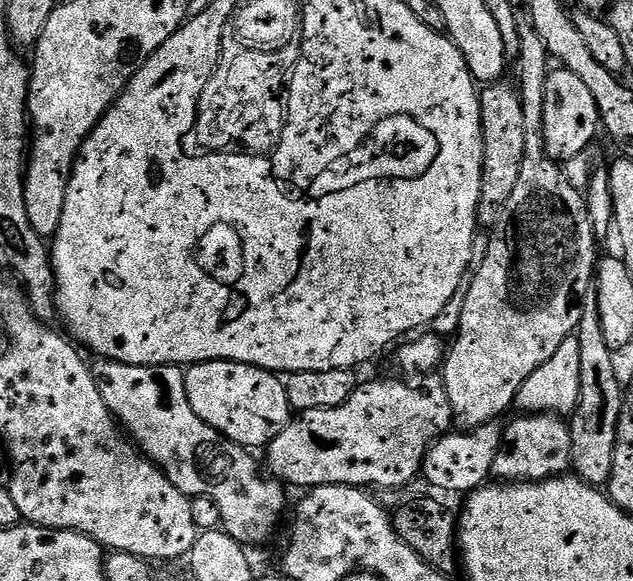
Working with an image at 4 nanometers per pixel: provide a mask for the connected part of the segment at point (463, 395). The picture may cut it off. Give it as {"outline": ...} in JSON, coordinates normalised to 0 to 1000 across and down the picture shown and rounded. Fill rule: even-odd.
{"outline":[[[820,33],[818,45],[825,91],[815,119],[831,225],[825,246],[828,267],[815,291],[818,305],[814,306],[812,325],[799,344],[799,360],[787,372],[787,394],[761,441],[755,470],[752,461],[741,477],[739,494],[735,497],[736,511],[735,503],[728,511],[731,516],[730,539],[724,544],[724,580],[719,582],[717,594],[709,594],[695,635],[698,661],[708,671],[708,692],[714,699],[716,728],[730,740],[766,738],[785,716],[796,714],[809,702],[817,690],[821,664],[828,664],[831,652],[847,637],[853,637],[853,630],[859,630],[859,623],[866,623],[866,616],[872,616],[878,602],[885,602],[885,589],[896,585],[912,566],[919,525],[908,516],[921,496],[934,489],[934,463],[942,454],[942,439],[937,434],[942,413],[935,404],[938,391],[926,360],[926,339],[900,318],[889,284],[872,275],[859,251],[859,155],[872,103],[837,33]]]}

